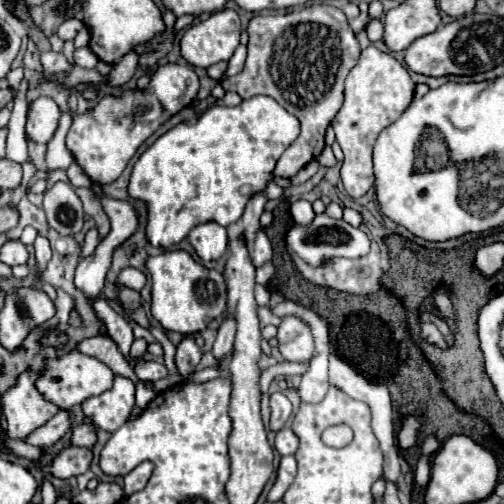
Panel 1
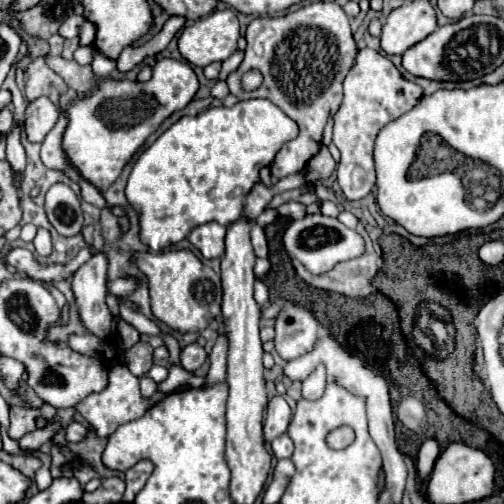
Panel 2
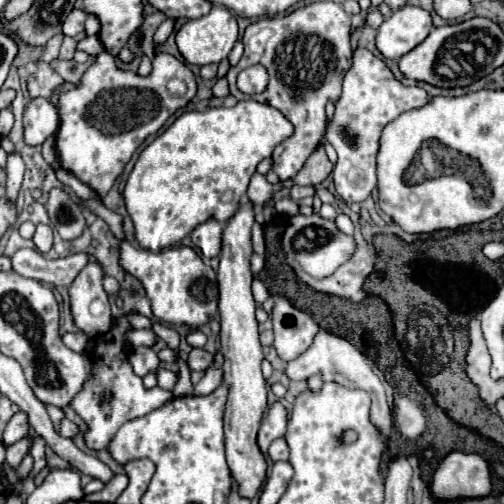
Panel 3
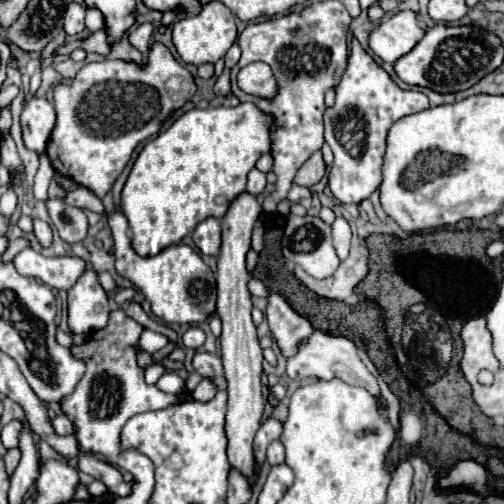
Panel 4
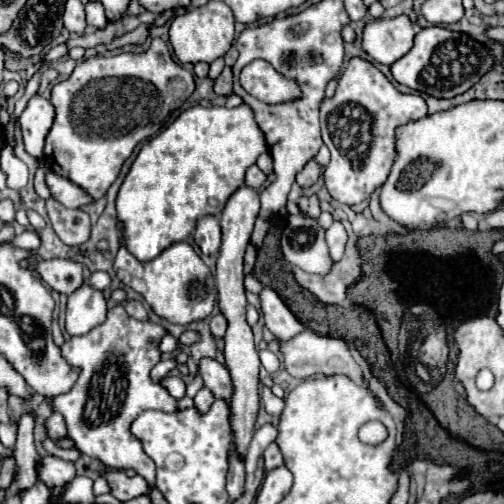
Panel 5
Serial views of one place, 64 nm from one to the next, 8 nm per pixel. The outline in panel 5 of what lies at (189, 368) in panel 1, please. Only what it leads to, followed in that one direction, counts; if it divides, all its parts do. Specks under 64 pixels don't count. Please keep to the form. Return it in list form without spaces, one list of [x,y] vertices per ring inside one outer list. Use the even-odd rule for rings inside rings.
[[[204,358],[200,362],[200,376],[204,378],[206,388],[214,394],[214,398],[220,398],[226,404],[230,404],[230,398],[232,398],[232,378],[230,378],[230,372],[222,364],[218,364],[216,360]]]

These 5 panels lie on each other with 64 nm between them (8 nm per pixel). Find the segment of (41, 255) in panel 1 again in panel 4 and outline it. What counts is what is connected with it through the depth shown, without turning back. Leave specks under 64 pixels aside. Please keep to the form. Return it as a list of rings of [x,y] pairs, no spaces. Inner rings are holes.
[[[34,218],[34,236],[36,240],[42,244],[42,246],[50,246],[50,240],[52,240],[52,230],[46,222]]]

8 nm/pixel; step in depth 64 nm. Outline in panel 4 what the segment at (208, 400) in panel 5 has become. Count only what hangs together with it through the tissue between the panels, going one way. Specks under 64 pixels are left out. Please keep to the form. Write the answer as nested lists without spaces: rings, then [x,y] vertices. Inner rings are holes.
[[[202,380],[198,384],[198,388],[192,392],[192,398],[198,402],[208,402],[208,400],[212,400],[214,394],[216,394],[216,386],[210,380]]]

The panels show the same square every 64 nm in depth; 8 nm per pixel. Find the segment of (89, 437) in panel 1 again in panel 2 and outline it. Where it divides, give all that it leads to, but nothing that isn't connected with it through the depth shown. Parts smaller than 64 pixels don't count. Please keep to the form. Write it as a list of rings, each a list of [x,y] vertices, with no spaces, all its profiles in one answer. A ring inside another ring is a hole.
[[[70,422],[70,424],[66,424],[64,434],[66,434],[68,442],[80,442],[86,436],[86,428],[82,424],[78,424],[78,422]]]

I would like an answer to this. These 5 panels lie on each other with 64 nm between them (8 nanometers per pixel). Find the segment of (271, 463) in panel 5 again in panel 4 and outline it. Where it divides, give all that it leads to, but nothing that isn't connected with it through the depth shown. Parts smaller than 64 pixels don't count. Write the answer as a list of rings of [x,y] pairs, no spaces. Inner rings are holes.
[[[276,440],[268,446],[268,452],[266,452],[266,460],[270,466],[276,466],[276,464],[284,464],[284,446]]]

